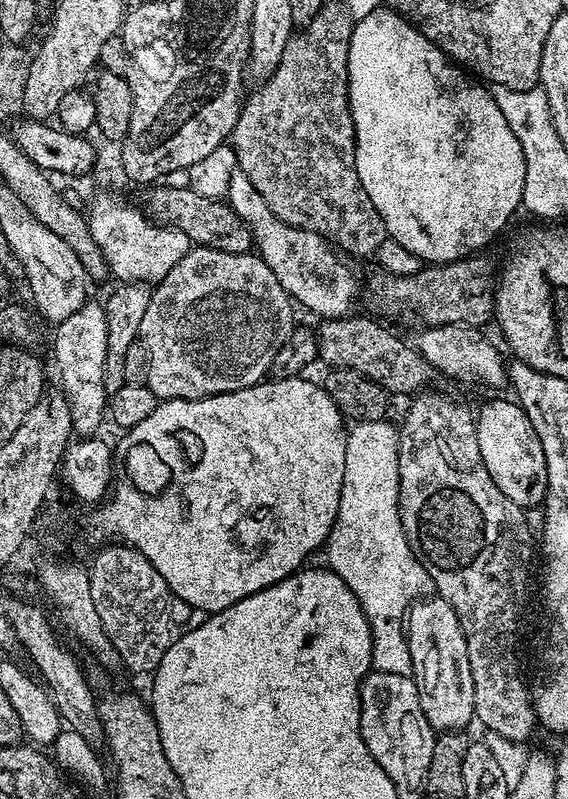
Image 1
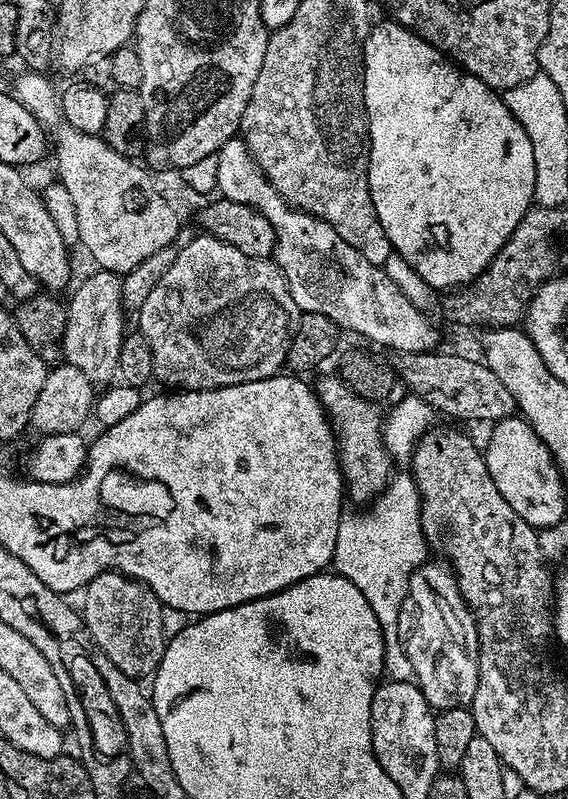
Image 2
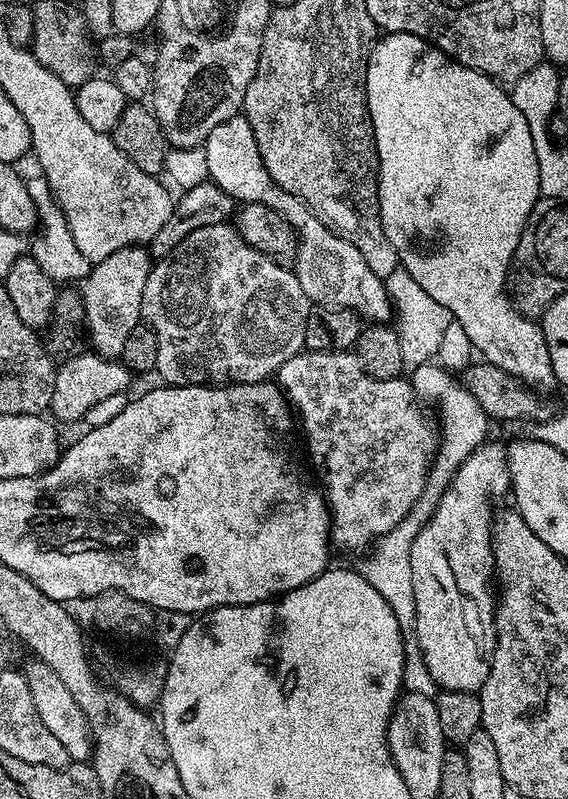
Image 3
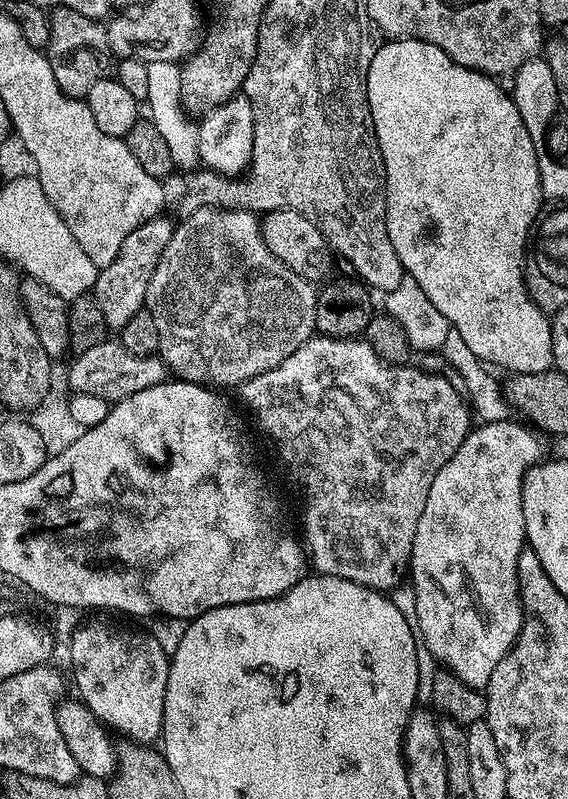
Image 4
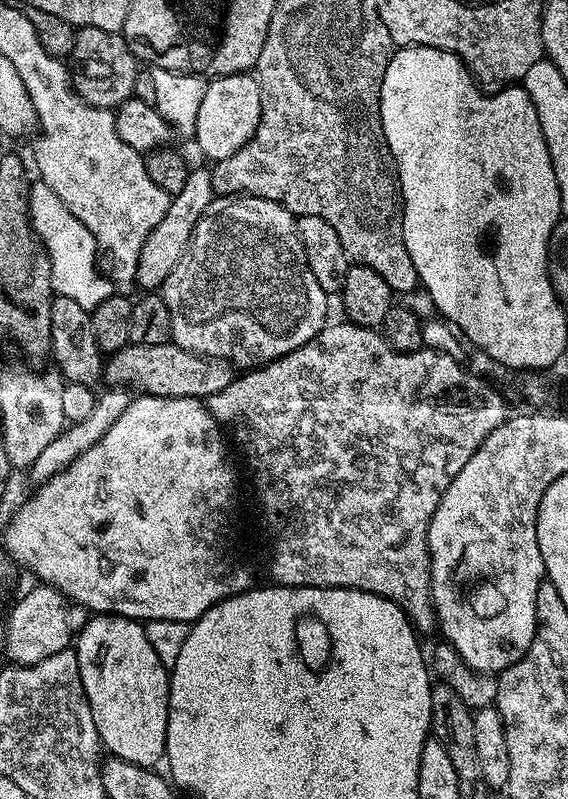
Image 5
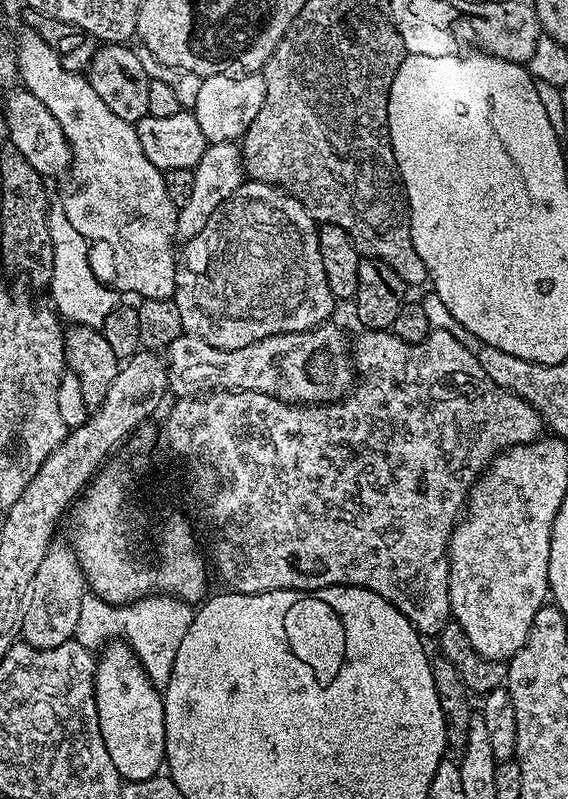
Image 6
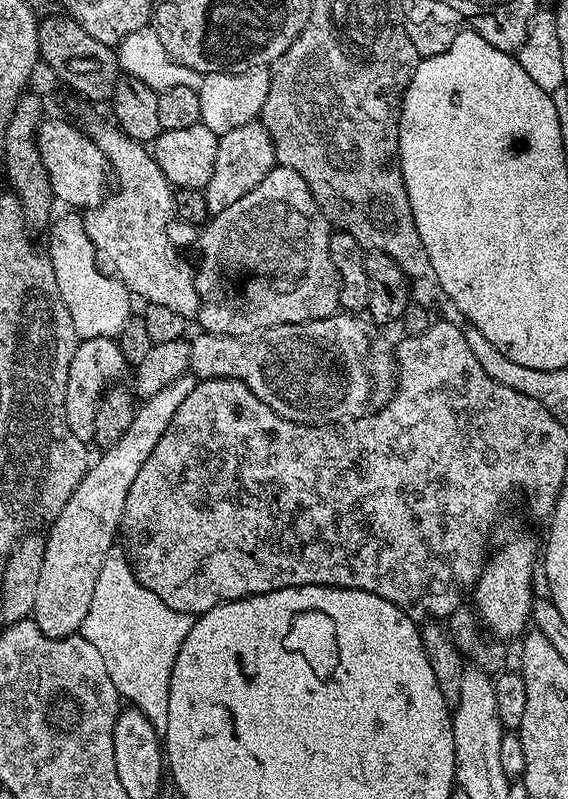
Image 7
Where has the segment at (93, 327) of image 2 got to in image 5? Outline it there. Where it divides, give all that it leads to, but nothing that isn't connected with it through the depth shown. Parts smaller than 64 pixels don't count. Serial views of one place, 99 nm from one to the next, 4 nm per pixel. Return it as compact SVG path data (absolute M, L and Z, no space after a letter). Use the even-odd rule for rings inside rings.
M198 166L188 173L186 184L179 194L171 197L165 216L156 221L156 226L146 238L137 262L136 280L141 283L143 291L152 292L164 284L170 270L177 265L182 250L188 245L193 228L201 220L206 208L214 199L214 186L207 167Z

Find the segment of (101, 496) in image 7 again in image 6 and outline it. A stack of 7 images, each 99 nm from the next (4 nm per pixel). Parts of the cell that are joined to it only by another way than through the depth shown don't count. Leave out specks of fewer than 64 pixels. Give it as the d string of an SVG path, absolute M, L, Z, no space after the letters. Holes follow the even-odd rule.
M53 541L48 553L42 558L42 566L38 566L38 574L34 574L34 582L30 585L30 603L26 618L22 618L20 631L23 643L35 648L53 648L73 639L86 589L87 581L77 561L75 549L67 541Z

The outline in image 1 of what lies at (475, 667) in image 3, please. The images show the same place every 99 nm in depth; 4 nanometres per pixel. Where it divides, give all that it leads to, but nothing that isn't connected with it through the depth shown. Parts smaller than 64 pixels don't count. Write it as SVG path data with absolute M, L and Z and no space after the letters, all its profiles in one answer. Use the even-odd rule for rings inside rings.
M421 598L408 609L406 631L412 655L412 676L422 702L422 714L437 733L467 729L476 715L474 678L466 654L466 638L460 629L458 614L445 600Z

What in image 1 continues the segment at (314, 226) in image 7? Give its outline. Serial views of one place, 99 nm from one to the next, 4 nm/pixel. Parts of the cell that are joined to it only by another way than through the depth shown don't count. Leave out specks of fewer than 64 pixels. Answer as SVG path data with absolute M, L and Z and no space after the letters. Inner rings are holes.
M196 246L191 249L188 255L174 264L171 270L161 279L153 289L148 310L144 314L144 325L148 326L141 331L140 340L146 346L148 352L147 378L145 385L155 397L161 400L197 400L198 398L217 396L220 393L233 392L238 389L246 389L251 385L259 384L267 377L271 371L272 360L278 354L278 350L290 338L294 321L292 321L292 308L294 301L288 292L278 282L274 270L266 266L266 262L261 260L259 255L226 254L222 250Z

